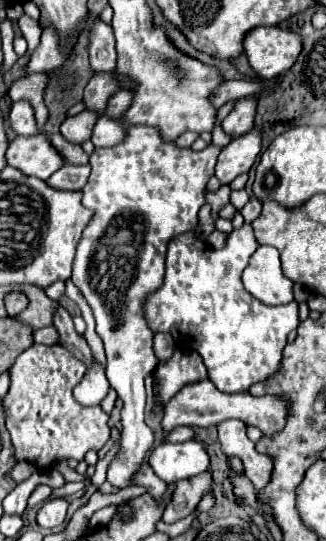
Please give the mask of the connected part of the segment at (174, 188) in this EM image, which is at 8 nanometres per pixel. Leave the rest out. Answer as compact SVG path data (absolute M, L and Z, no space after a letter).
M124 124L124 140L112 148L96 148L90 154L92 174L84 186L84 206L90 206L96 212L96 220L84 230L84 236L76 248L72 280L80 294L86 298L96 320L96 332L104 342L106 350L106 378L110 386L118 392L122 400L122 440L120 450L108 464L108 482L118 488L134 486L134 476L142 468L148 450L154 446L154 432L144 422L146 406L146 388L144 376L152 374L158 366L158 358L152 350L152 336L146 318L144 318L144 300L148 294L156 292L164 284L164 260L166 248L172 238L184 232L192 232L192 226L198 226L198 212L206 204L206 184L214 174L216 158L222 148L208 144L204 150L194 152L192 148L178 148L176 144L192 146L198 138L196 132L184 132L176 142L166 142L162 132L146 124Z

